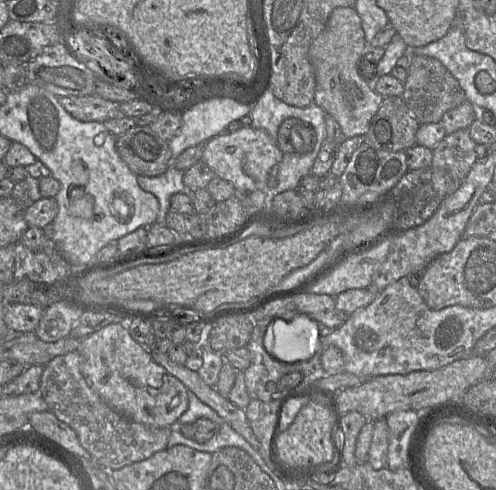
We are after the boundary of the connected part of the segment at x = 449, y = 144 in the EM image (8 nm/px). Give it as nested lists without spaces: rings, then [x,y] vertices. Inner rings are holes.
[[[469,128],[460,129],[452,134],[446,135],[441,142],[432,150],[432,168],[445,170],[456,184],[460,184],[468,175],[477,161],[476,143],[470,137]]]

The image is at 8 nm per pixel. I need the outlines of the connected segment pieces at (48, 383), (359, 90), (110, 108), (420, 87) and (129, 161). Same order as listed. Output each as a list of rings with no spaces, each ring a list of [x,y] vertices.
[[[77,351],[56,356],[43,367],[39,394],[48,411],[75,431],[82,447],[105,470],[121,469],[167,448],[172,428],[157,428],[134,422],[108,406],[83,376],[81,356]]]
[[[338,7],[333,10],[324,30],[308,51],[316,79],[314,102],[339,123],[347,139],[365,136],[385,99],[358,74],[357,62],[364,58],[365,48],[365,34],[357,11],[351,7]]]
[[[97,95],[57,96],[59,103],[75,119],[83,122],[104,123],[120,115],[120,103]]]
[[[414,56],[407,73],[402,98],[420,124],[441,122],[447,111],[467,100],[458,80],[436,58]]]
[[[134,126],[116,137],[116,151],[136,176],[156,177],[166,172],[172,163],[169,141],[161,138],[149,126]]]

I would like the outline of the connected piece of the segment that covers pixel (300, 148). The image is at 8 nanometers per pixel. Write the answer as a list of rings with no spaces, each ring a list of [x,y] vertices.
[[[288,118],[282,122],[277,135],[277,144],[284,153],[309,154],[316,143],[316,133],[306,122]]]

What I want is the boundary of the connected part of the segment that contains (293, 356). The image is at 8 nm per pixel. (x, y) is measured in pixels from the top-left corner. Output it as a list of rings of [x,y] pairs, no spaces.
[[[298,313],[291,321],[281,318],[274,320],[273,340],[268,352],[277,360],[284,362],[306,361],[311,359],[317,352],[323,352],[322,326],[306,314]]]

